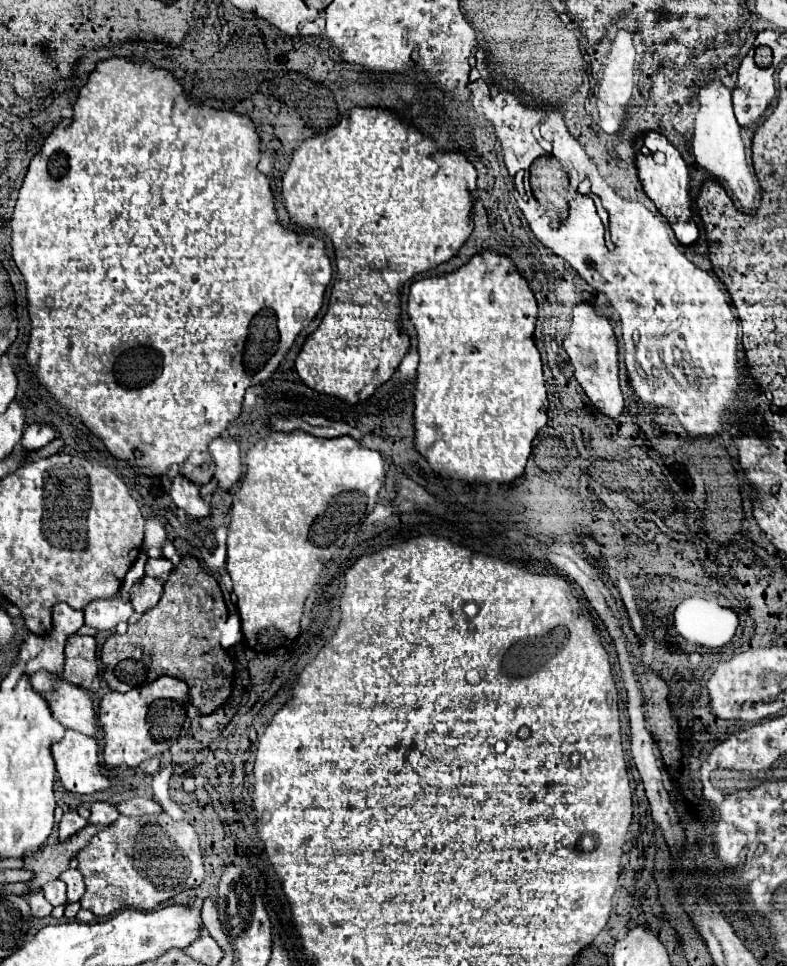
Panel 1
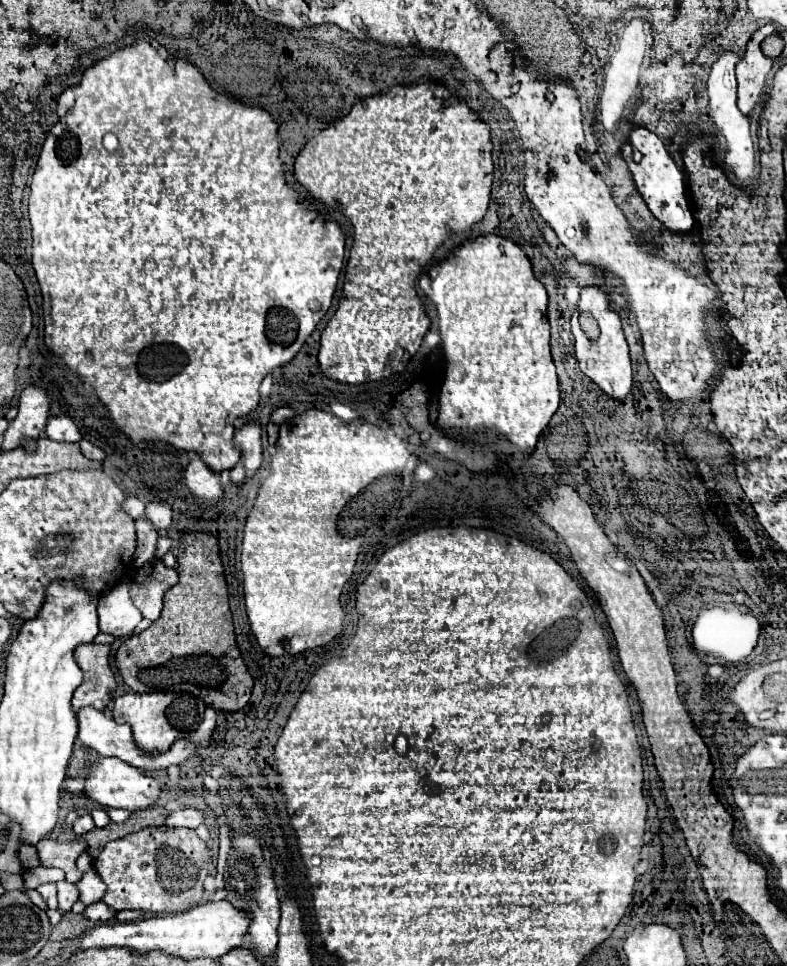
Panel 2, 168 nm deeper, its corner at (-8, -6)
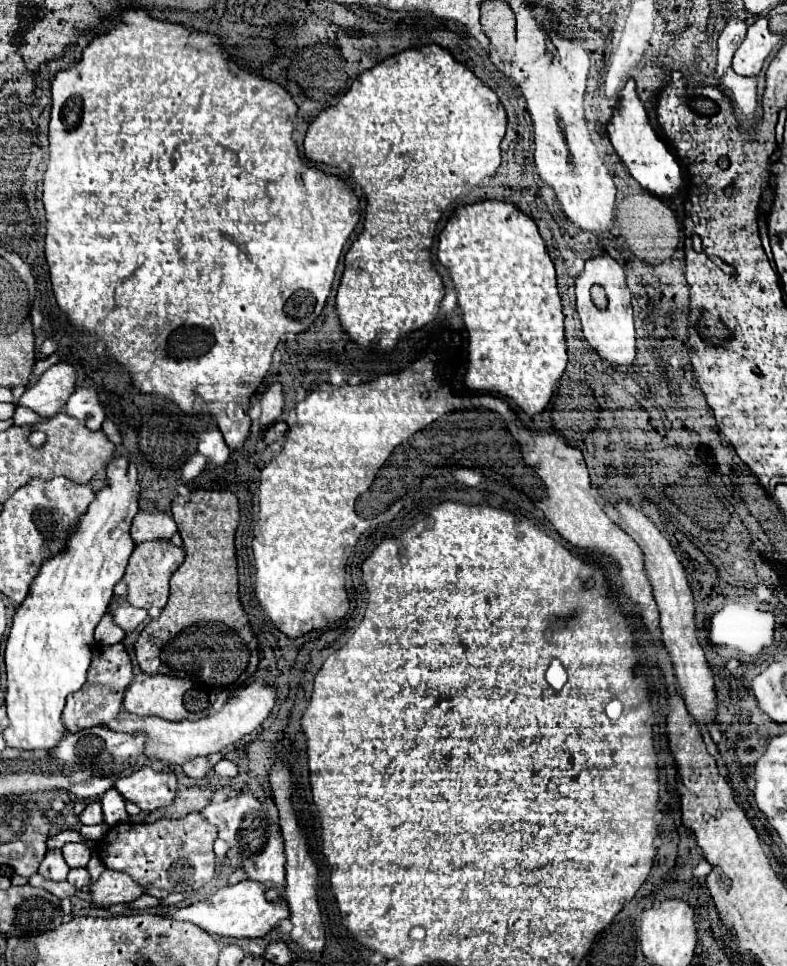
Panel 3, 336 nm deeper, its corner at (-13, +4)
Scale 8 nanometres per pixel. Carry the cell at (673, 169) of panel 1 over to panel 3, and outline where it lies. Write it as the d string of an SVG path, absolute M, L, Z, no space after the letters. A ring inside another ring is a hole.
M632 79L626 83L626 87L620 93L620 101L614 109L614 117L608 123L608 137L610 137L616 153L620 155L624 165L628 167L630 175L646 191L650 191L656 197L674 197L678 191L684 189L682 167L676 161L676 157L668 151L666 143L658 137L654 127L650 125L650 119L646 115L642 101L638 99L638 93L636 93Z

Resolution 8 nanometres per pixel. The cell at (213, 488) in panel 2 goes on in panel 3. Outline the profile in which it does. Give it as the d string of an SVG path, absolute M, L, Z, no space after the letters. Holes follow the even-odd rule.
M212 427L210 431L200 435L198 453L204 455L208 459L208 463L214 465L214 467L222 467L228 461L228 457L230 457L230 449L224 443L222 433L216 427Z

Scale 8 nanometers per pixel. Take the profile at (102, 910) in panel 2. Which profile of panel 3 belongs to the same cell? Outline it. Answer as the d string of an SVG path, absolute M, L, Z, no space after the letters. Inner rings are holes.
M142 895L142 897L138 897L136 901L132 901L132 903L128 903L128 905L130 905L132 911L144 911L144 909L148 909L148 907L158 907L158 901L160 901L160 899L156 899L156 897Z

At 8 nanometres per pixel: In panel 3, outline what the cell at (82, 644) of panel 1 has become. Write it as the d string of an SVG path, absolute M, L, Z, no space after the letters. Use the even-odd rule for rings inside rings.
M122 643L116 645L96 645L92 651L92 665L88 669L88 679L82 685L80 691L72 693L66 701L66 709L62 713L62 719L66 721L68 731L76 733L78 729L100 725L106 721L112 721L118 717L118 711L122 707L124 691L132 681L132 661L124 649Z

